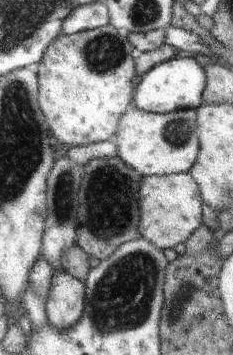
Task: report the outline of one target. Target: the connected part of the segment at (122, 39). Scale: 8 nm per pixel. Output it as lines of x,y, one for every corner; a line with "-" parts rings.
110,23
100,28
91,30
83,30
80,32
59,34
59,37
51,42
46,48
43,54
39,68
38,68
38,104
42,108
43,115
46,117
46,123
51,129
51,133
55,135
55,138
59,143
67,145
67,147
85,147
85,145
93,145
93,143
99,143
107,141
117,133
117,125
119,125
119,119
127,112
131,110
131,100
133,99
133,87
138,79
134,59
140,52
133,47
129,40
126,38
125,33
121,33
118,29
115,29

